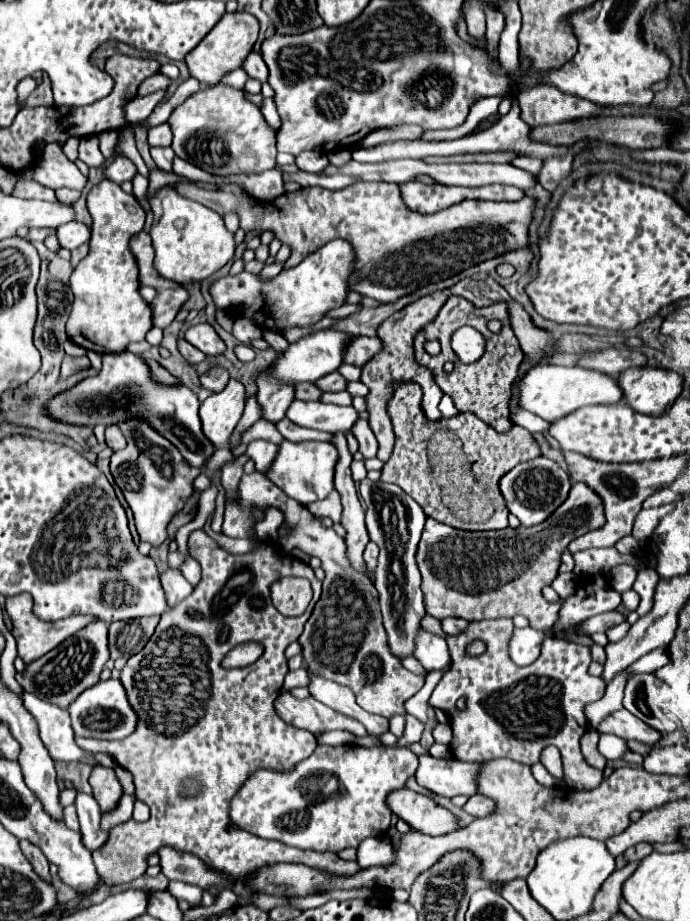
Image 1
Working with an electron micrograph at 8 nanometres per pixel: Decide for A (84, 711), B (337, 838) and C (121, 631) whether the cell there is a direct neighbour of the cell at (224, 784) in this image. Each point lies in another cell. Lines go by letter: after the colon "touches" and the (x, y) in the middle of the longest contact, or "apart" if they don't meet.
A: touches (132, 709)
B: touches (273, 838)
C: touches (148, 640)

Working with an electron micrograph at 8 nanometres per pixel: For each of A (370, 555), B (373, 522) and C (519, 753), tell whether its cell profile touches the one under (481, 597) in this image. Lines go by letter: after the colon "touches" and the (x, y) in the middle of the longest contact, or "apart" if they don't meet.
A: apart
B: touches (419, 569)
C: touches (491, 618)

